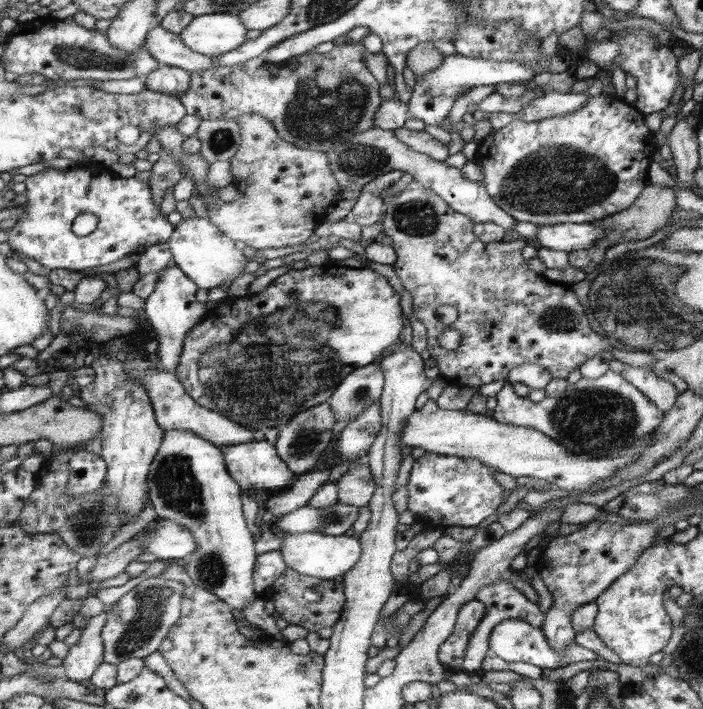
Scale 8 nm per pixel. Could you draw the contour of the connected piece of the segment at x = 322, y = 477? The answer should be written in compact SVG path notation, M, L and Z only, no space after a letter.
M314 469L308 473L297 475L290 486L282 494L272 495L268 500L266 511L272 512L274 518L294 512L309 504L315 492L328 482L328 469Z

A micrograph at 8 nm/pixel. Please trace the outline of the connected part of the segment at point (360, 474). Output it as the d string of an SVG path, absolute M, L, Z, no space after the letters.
M362 463L337 480L339 501L357 507L366 507L375 491L373 476L368 464Z

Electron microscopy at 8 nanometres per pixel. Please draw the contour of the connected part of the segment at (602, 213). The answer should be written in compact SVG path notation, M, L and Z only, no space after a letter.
M588 94L588 103L576 111L562 118L545 119L539 122L522 122L515 120L504 126L501 130L492 130L489 135L482 135L479 138L478 150L474 156L474 162L483 166L484 179L480 182L488 191L488 194L494 199L494 202L506 213L512 216L514 220L522 222L532 222L538 226L552 226L556 224L565 224L572 222L575 224L594 223L604 218L618 214L627 210L629 206L635 204L642 190L646 189L646 180L648 180L648 166L652 162L652 154L658 150L655 134L648 129L646 125L646 116L642 115L635 106L626 103L617 96L601 94L600 96L590 96Z

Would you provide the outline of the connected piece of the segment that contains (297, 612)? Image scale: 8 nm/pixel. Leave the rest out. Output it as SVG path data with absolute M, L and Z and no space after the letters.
M290 568L286 569L280 578L276 578L274 585L263 595L274 604L276 613L289 624L300 626L309 632L318 633L322 628L336 625L342 615L344 606L343 584L298 574Z

